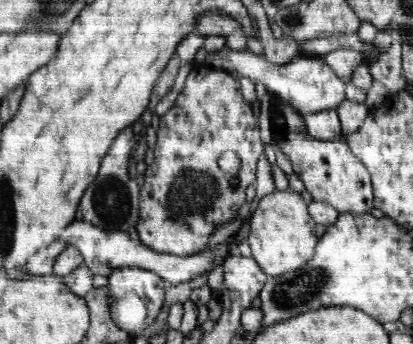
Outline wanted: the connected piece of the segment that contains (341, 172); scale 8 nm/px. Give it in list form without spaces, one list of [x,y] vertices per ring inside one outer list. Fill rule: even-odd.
[[[272,95],[270,102],[269,119],[274,138],[271,144],[280,145],[280,150],[292,164],[293,172],[300,176],[313,200],[328,203],[340,213],[371,213],[374,208],[371,174],[365,164],[350,151],[344,135],[330,141],[317,140],[307,131],[303,115],[286,99]]]

